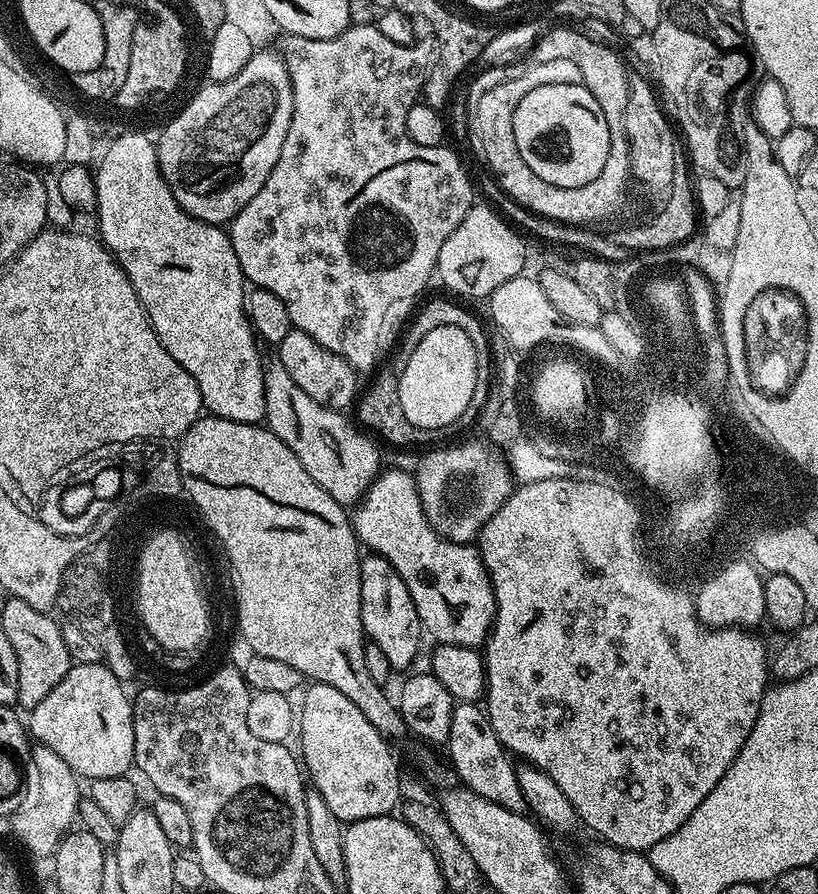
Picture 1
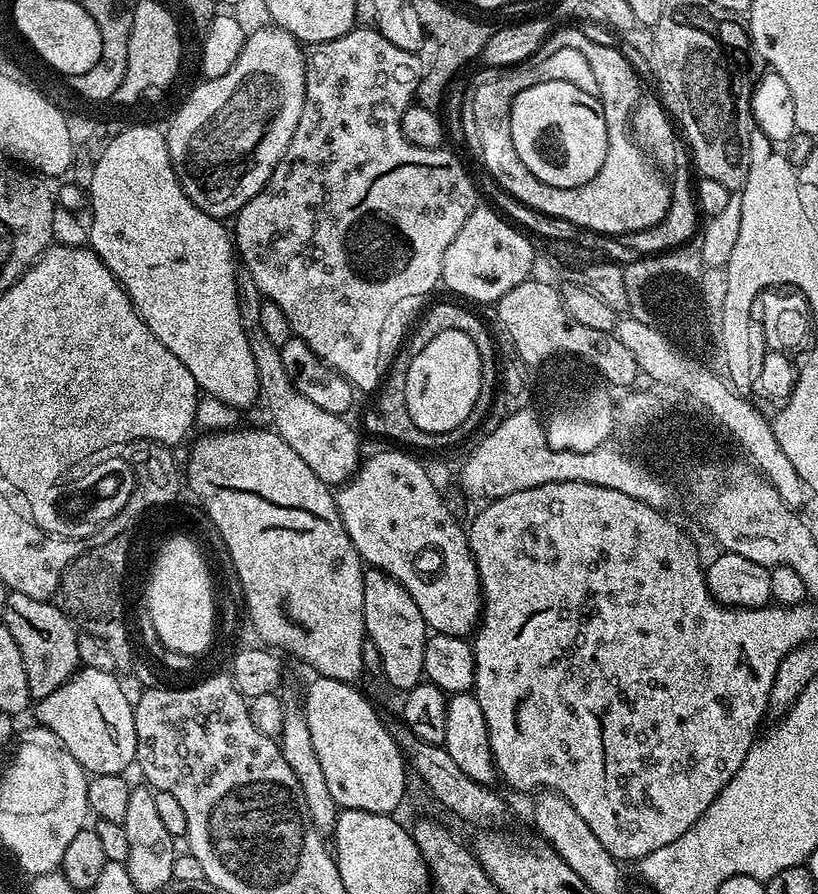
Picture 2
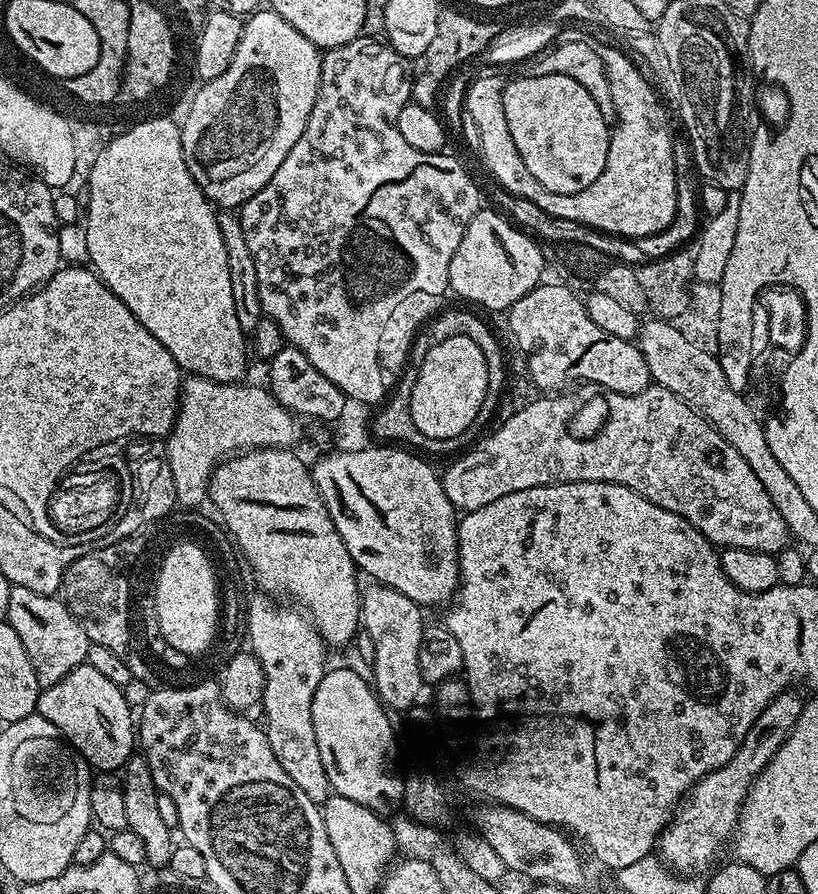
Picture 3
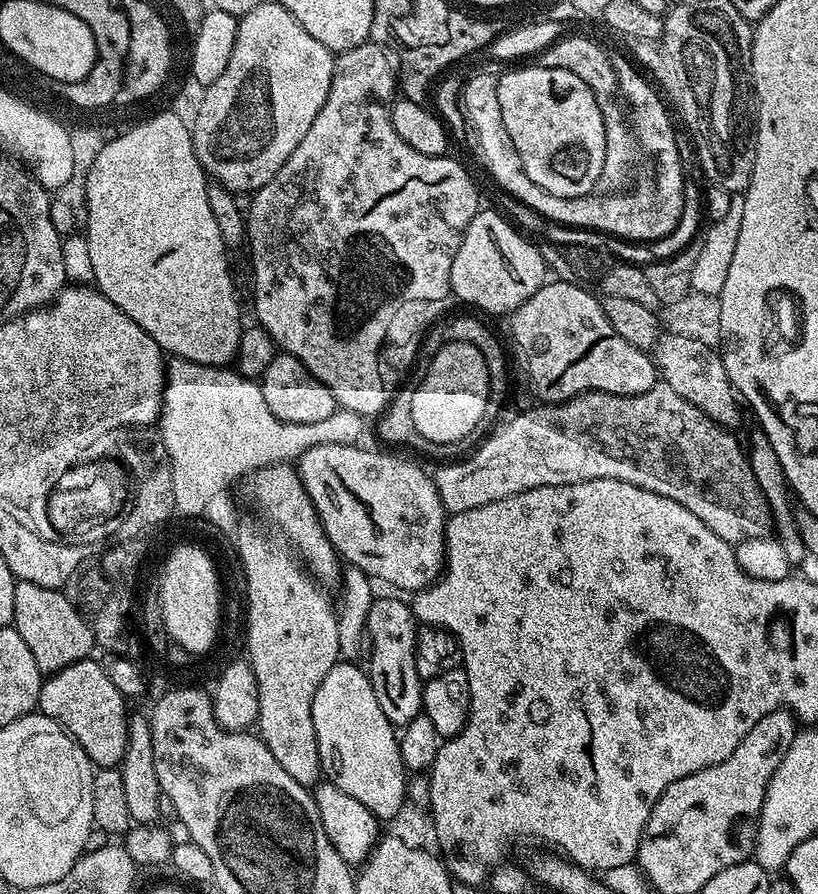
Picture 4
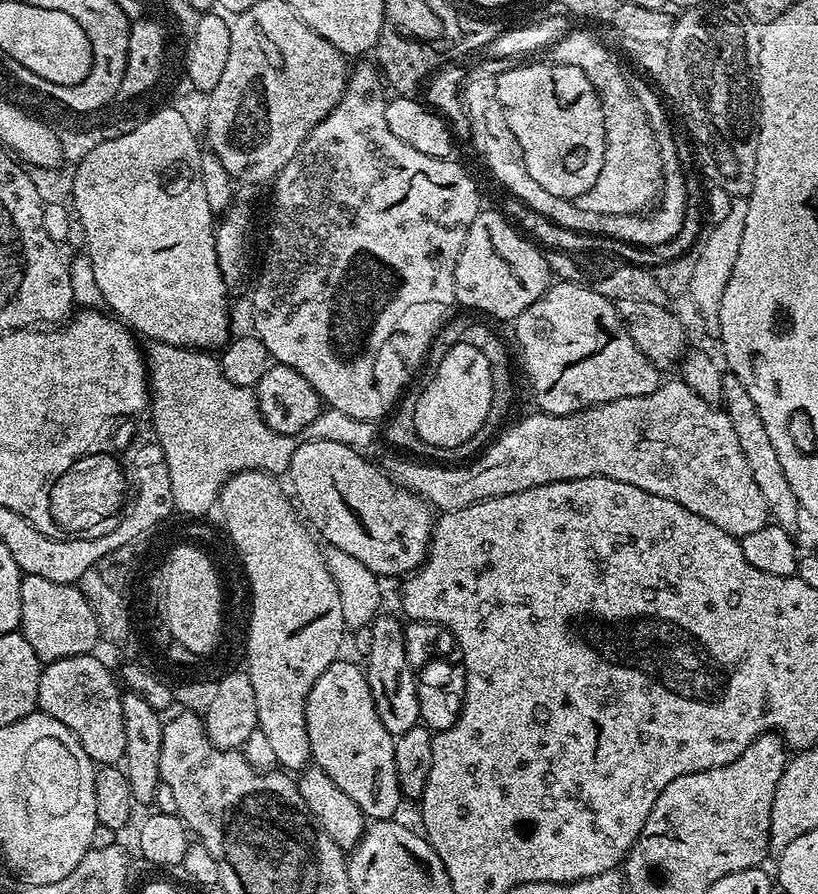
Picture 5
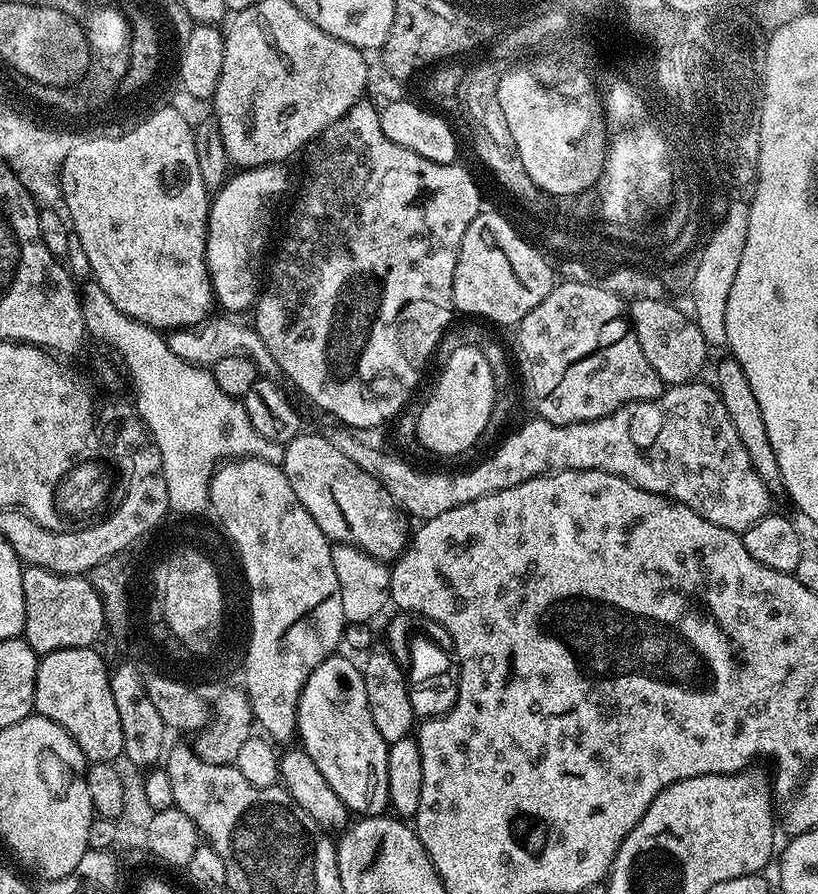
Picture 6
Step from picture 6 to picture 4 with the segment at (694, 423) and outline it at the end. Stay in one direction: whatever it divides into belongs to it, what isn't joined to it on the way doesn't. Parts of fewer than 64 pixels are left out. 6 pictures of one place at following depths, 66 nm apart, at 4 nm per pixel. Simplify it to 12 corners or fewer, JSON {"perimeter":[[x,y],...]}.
{"perimeter":[[668,384],[505,419],[437,467],[445,513],[618,478],[730,545],[772,512]]}

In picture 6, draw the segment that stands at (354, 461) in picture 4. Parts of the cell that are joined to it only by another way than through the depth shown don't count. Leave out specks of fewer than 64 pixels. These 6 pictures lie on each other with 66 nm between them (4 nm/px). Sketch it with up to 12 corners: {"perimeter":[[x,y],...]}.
{"perimeter":[[307,432],[283,445],[298,502],[336,544],[395,561],[409,517]]}

